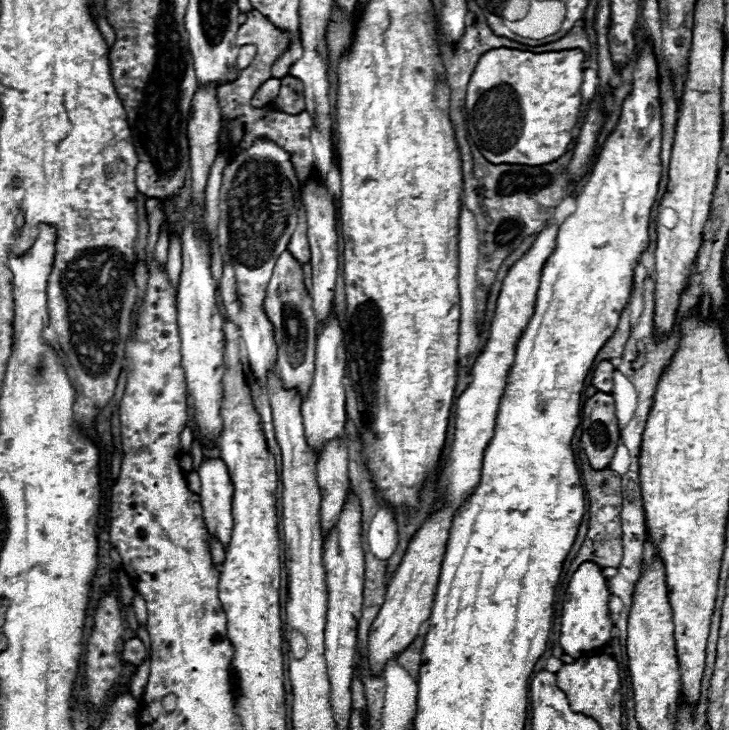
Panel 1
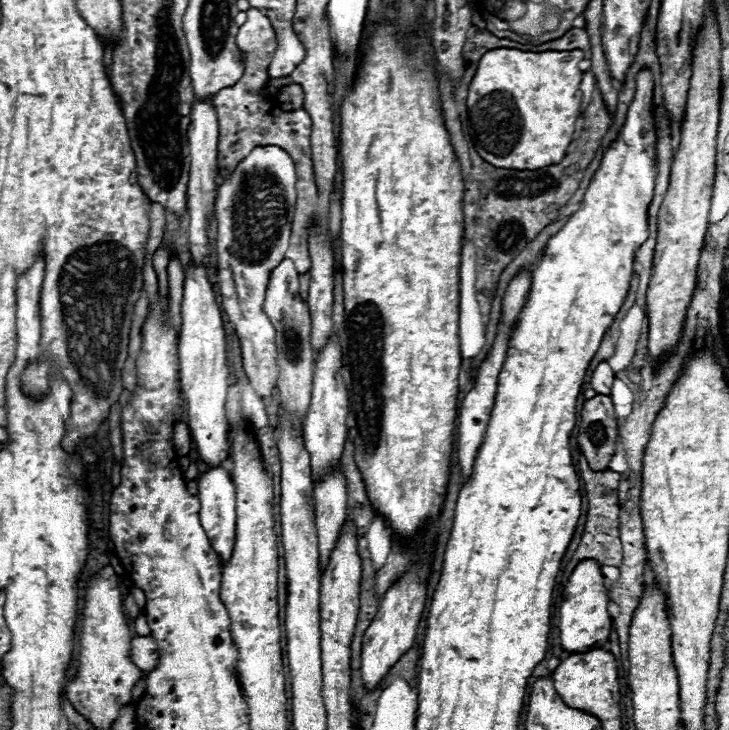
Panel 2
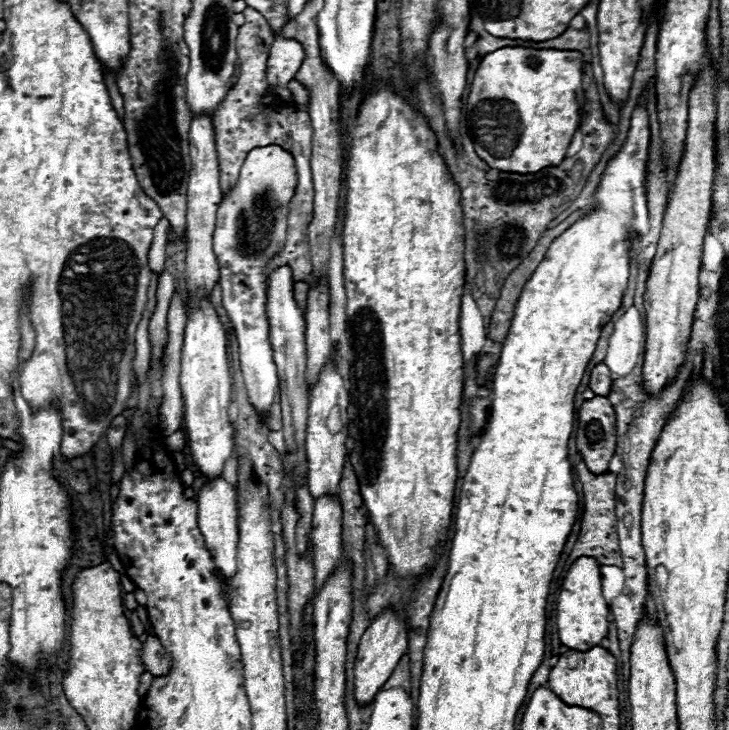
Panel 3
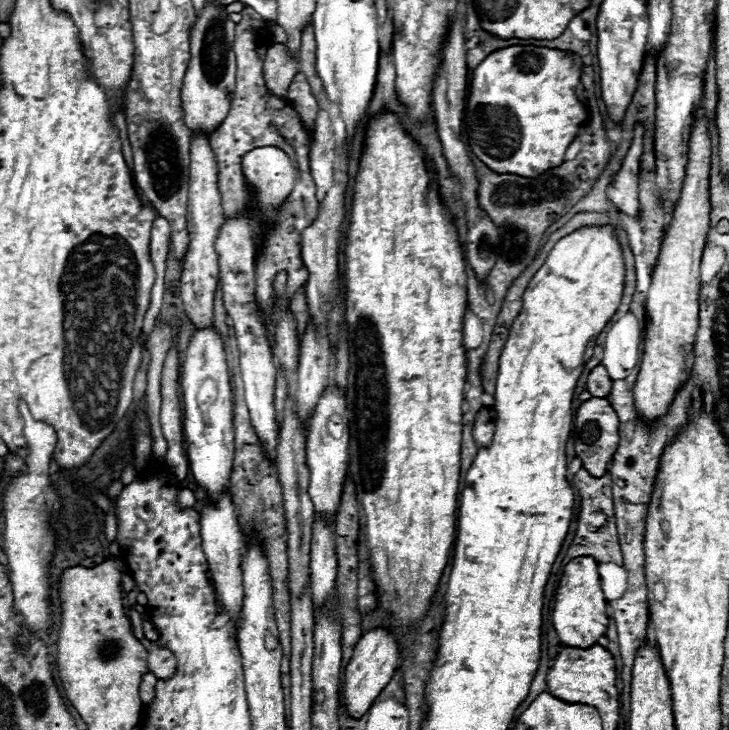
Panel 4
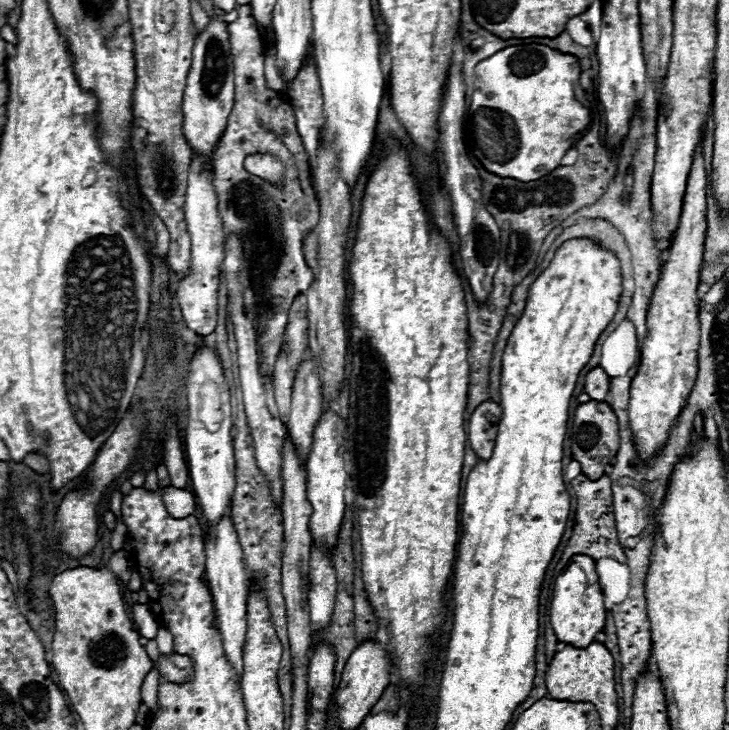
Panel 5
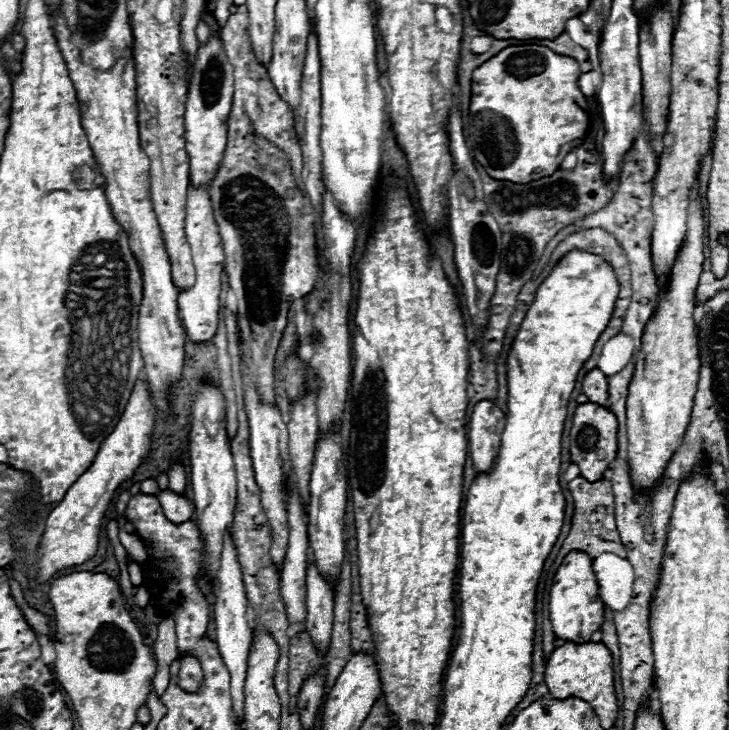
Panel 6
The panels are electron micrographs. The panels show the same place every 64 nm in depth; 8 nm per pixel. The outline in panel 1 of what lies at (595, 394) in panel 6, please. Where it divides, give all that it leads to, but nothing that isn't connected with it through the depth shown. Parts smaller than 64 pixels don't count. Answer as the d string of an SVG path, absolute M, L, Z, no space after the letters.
M608 360L600 362L592 374L592 386L596 390L610 394L612 392L612 374L614 374L614 366Z

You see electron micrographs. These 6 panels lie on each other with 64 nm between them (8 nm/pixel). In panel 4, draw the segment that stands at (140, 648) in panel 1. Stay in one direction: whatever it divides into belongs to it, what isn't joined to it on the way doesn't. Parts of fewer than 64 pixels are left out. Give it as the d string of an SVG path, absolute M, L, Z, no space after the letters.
M152 642L154 648L148 652L148 664L150 664L150 672L156 674L160 680L162 678L172 678L176 674L176 666L178 660L174 658L174 654L170 654L170 650L160 648L158 642Z

